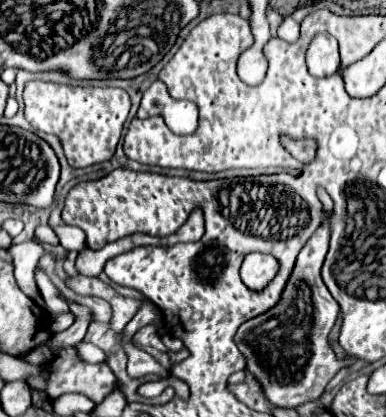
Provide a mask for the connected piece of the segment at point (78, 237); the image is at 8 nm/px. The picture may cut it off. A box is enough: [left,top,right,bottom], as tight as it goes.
[54,225,86,251]

